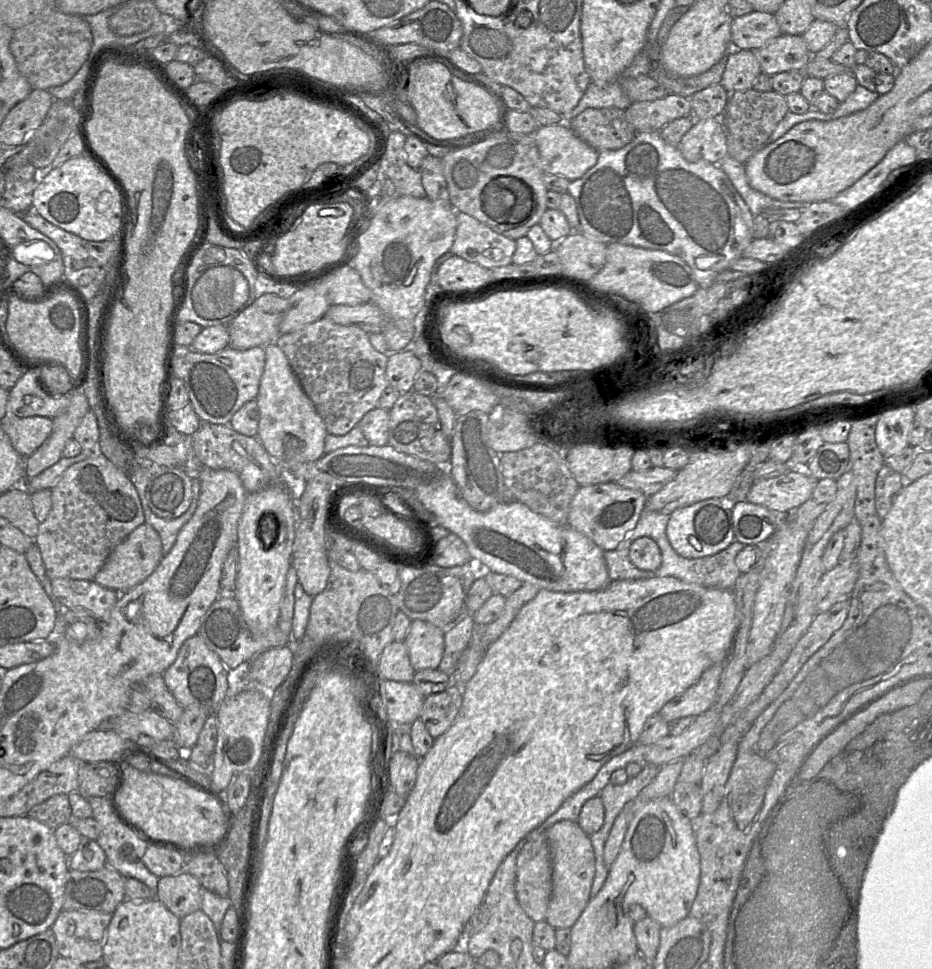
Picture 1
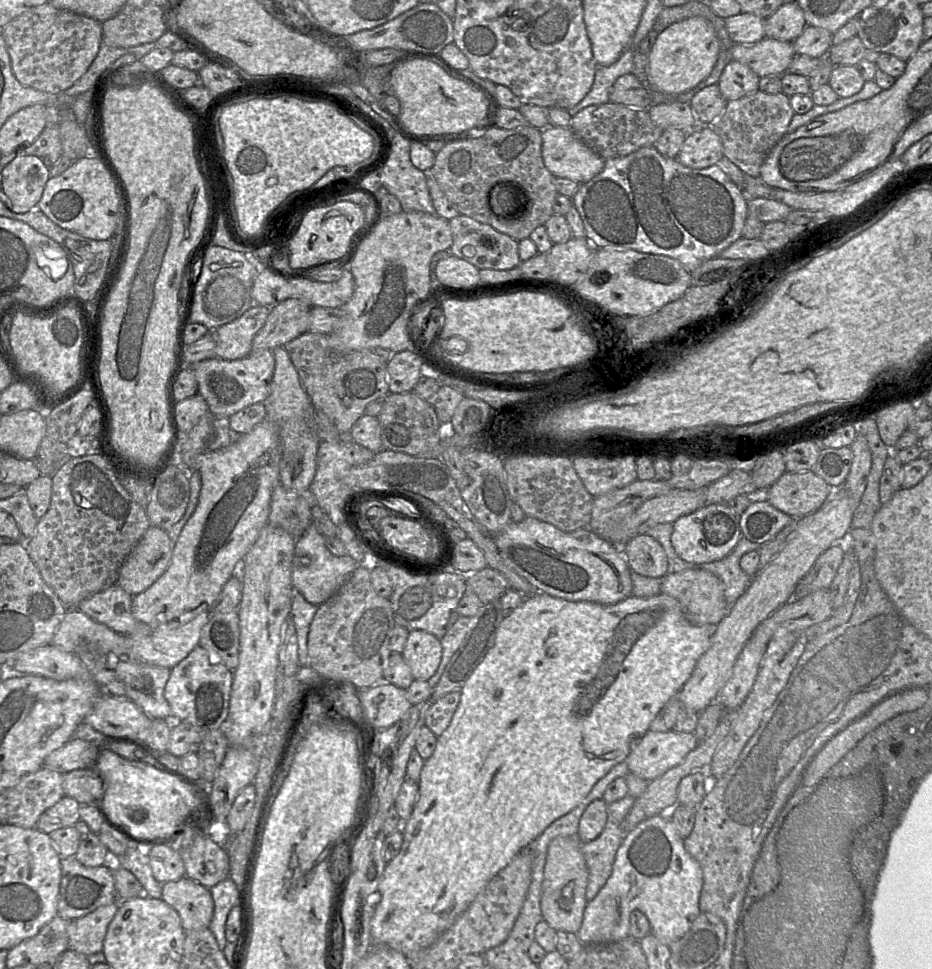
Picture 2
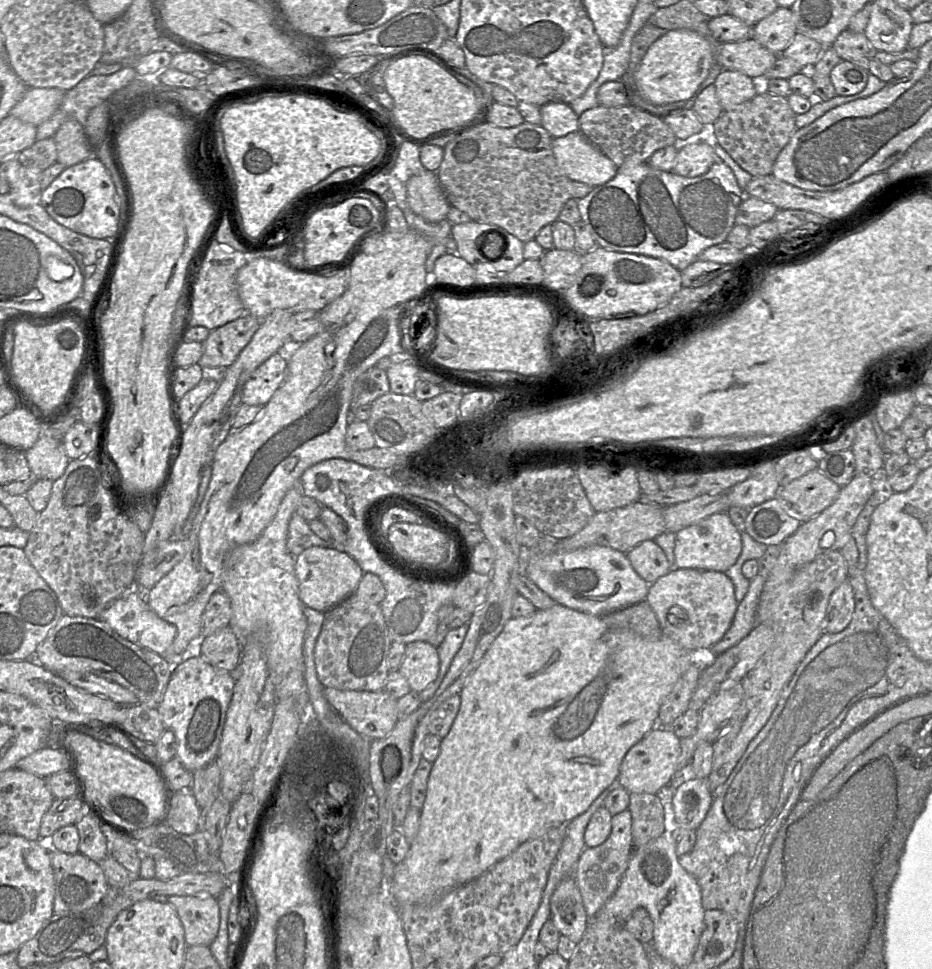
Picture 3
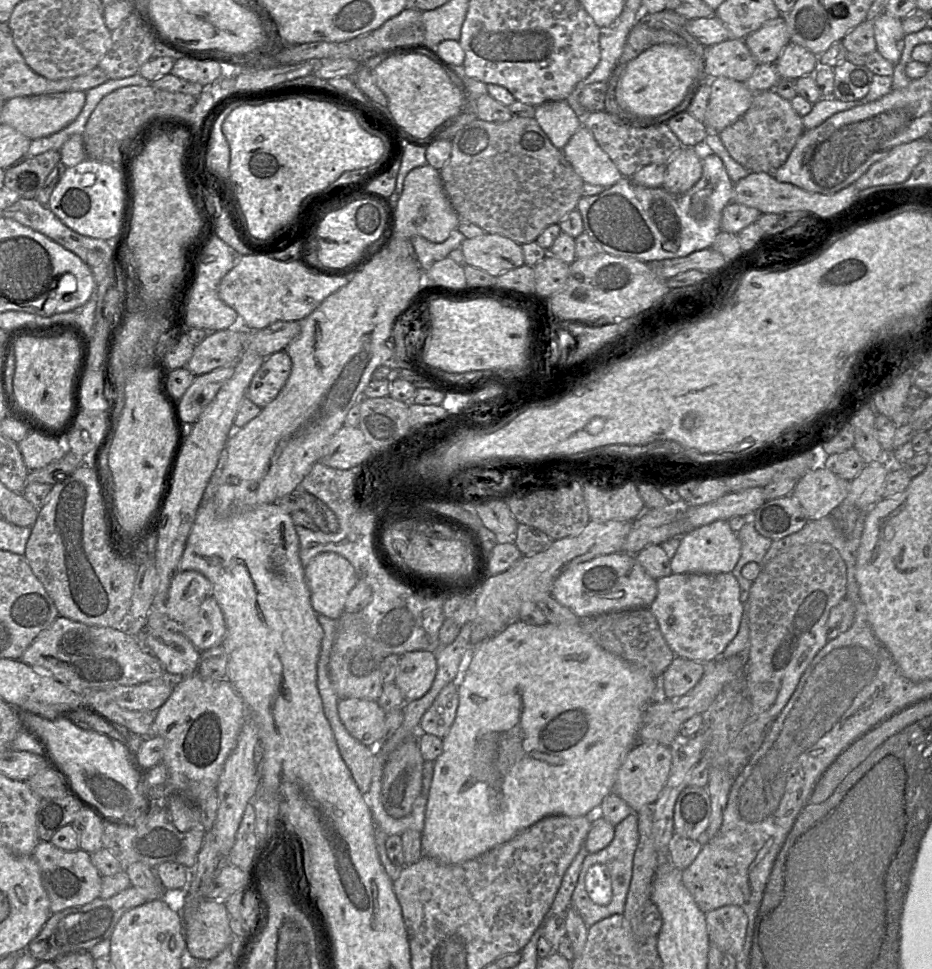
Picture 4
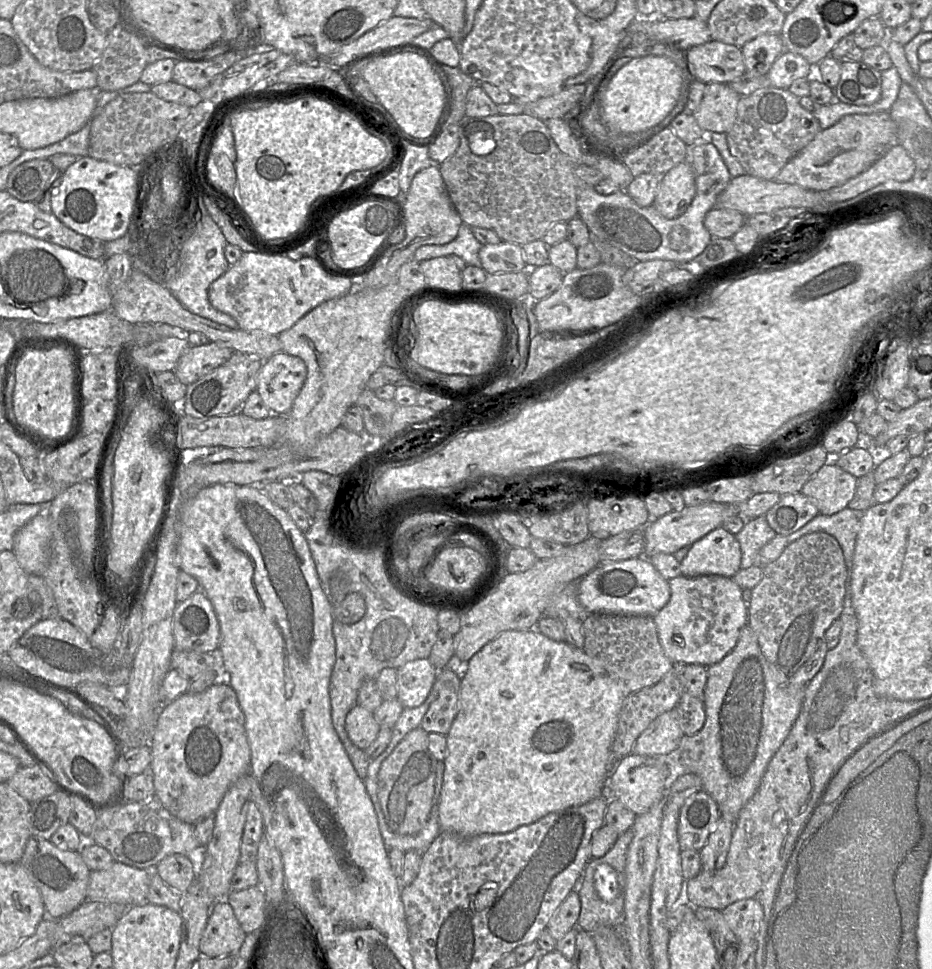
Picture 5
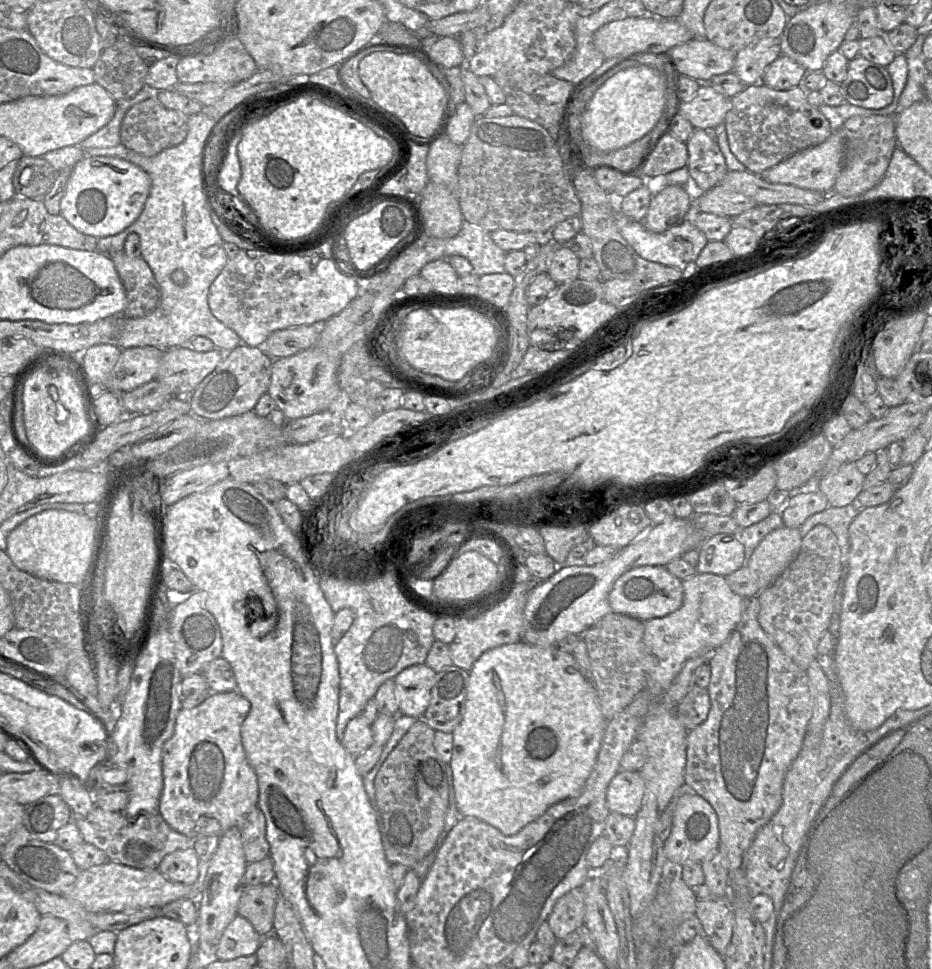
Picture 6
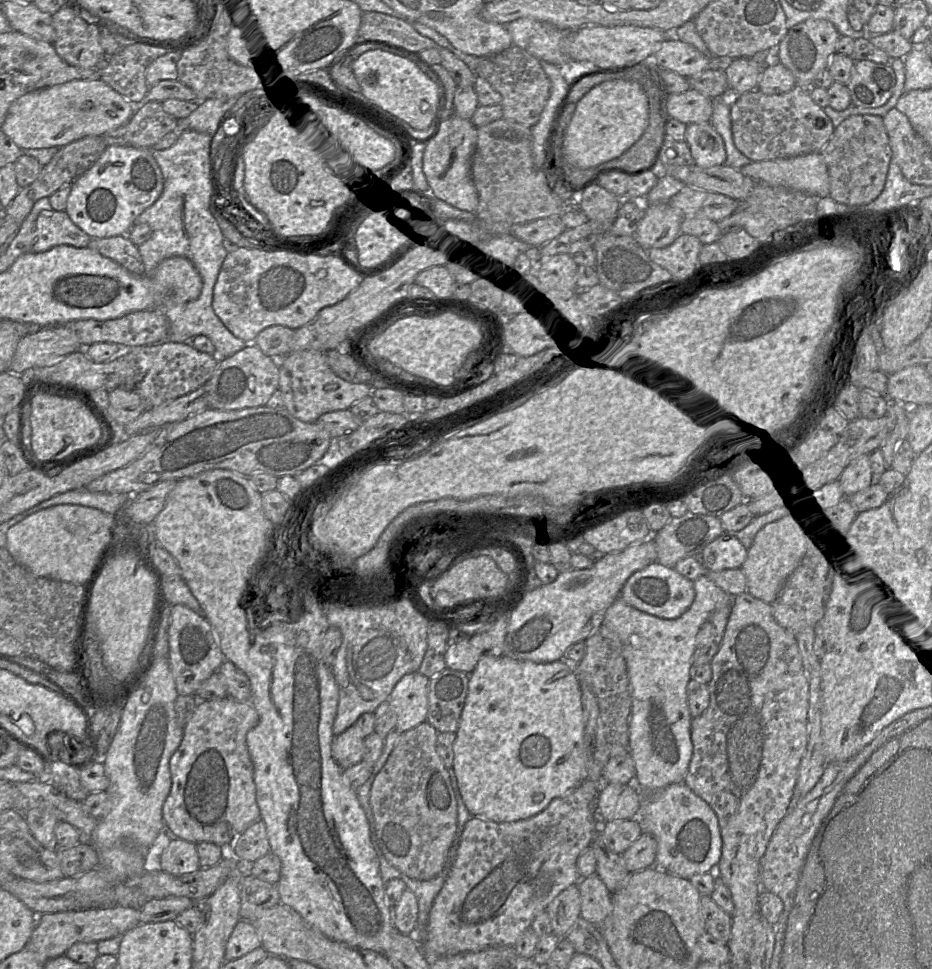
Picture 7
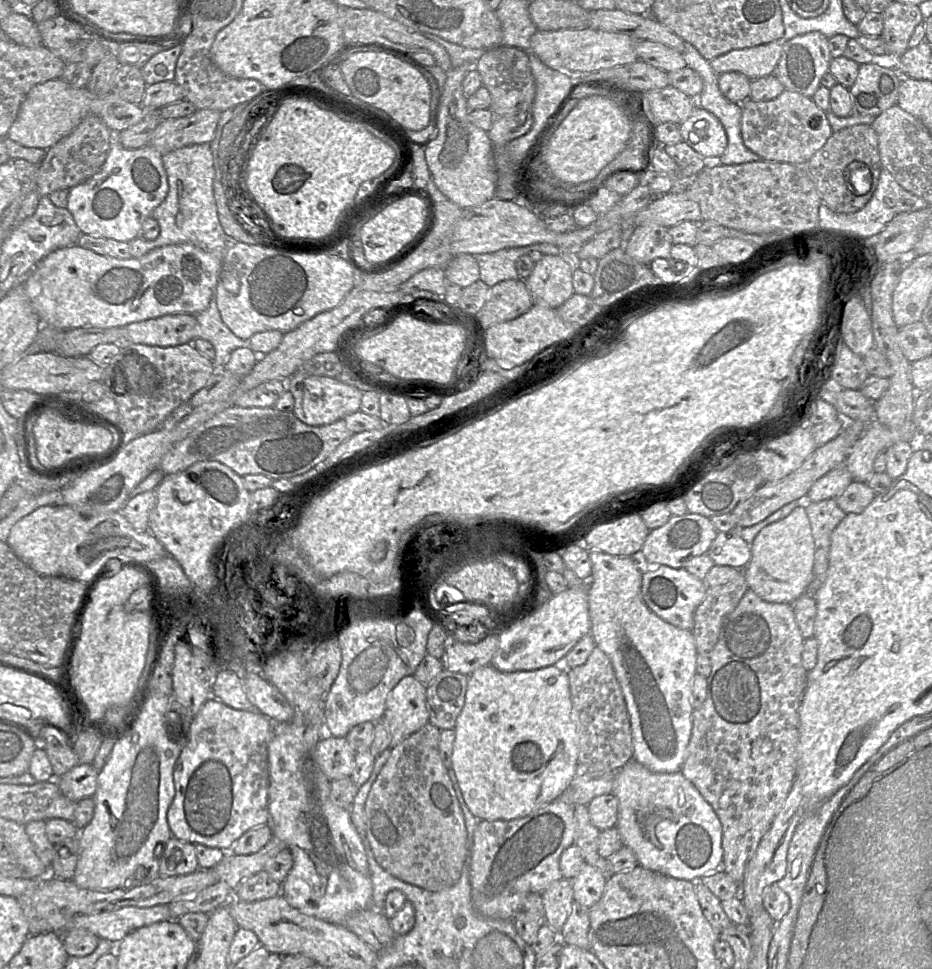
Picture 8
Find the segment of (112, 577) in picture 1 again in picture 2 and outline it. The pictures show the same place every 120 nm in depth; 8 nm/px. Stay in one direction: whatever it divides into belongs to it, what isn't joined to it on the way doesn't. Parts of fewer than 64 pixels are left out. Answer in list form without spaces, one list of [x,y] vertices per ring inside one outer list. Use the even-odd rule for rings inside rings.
[[[151,525],[122,563],[116,584],[132,596],[148,589],[168,568],[174,544],[164,529]]]

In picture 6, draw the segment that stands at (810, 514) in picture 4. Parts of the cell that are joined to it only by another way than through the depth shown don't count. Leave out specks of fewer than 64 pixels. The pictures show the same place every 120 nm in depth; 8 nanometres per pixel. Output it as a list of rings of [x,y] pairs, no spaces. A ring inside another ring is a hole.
[[[854,462],[845,463],[821,477],[819,490],[827,497],[829,506],[844,507],[855,502],[865,477]]]

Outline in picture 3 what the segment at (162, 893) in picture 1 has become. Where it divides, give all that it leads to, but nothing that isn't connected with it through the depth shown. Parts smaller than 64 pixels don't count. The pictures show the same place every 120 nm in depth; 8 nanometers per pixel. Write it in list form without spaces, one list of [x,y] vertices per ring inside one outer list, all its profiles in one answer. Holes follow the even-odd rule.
[[[169,896],[170,903],[185,930],[187,946],[210,946],[215,940],[220,923],[217,898],[203,896]]]

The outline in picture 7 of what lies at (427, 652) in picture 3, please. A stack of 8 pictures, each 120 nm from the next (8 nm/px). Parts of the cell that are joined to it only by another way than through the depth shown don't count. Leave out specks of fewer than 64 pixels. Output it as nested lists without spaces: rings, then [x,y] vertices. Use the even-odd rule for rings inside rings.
[[[419,672],[404,675],[387,701],[397,716],[396,730],[404,733],[427,719],[429,679]]]

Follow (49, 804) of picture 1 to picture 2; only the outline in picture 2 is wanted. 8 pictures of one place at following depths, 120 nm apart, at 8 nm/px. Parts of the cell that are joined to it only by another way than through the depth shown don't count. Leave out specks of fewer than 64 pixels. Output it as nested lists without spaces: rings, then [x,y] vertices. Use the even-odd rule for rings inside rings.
[[[64,796],[39,817],[36,828],[50,834],[57,829],[73,826],[80,820],[79,808],[80,804],[74,798]]]

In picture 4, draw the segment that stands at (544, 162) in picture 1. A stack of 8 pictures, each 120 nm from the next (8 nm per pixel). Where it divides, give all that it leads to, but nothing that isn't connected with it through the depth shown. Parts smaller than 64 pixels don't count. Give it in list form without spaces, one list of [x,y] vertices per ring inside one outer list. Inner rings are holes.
[[[584,126],[570,138],[562,152],[584,183],[610,188],[623,177]]]

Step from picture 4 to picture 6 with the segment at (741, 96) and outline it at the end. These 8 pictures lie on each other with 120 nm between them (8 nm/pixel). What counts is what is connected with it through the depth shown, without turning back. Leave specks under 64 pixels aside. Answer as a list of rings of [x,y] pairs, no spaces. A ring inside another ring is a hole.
[[[701,84],[691,100],[681,102],[679,115],[688,120],[694,128],[715,128],[725,123],[730,99],[710,85]]]

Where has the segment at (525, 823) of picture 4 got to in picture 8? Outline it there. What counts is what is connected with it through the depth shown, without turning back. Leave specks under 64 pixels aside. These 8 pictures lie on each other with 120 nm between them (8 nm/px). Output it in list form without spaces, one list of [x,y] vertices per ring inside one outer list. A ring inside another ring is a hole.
[[[485,665],[476,669],[468,676],[468,685],[464,707],[459,714],[453,746],[452,768],[456,773],[465,803],[474,816],[485,820],[511,820],[528,815],[544,805],[552,802],[567,788],[574,776],[580,772],[578,764],[579,736],[576,724],[575,709],[571,700],[568,670],[560,665],[552,665],[536,670],[502,672],[492,665]]]

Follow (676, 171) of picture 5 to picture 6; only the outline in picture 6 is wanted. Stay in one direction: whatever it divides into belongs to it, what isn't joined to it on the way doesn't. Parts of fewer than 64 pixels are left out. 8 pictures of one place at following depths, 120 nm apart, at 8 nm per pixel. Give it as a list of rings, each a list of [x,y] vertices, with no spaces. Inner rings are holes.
[[[668,185],[653,195],[642,223],[651,232],[664,232],[684,221],[691,206],[692,197],[685,187]]]

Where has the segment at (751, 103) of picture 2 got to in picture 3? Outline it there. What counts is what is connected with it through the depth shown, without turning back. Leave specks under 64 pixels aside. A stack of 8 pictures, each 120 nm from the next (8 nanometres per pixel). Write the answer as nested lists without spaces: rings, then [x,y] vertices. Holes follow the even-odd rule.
[[[760,88],[754,98],[723,112],[714,123],[714,134],[718,144],[742,169],[753,177],[766,176],[772,174],[779,153],[796,131],[796,116],[787,97]]]

